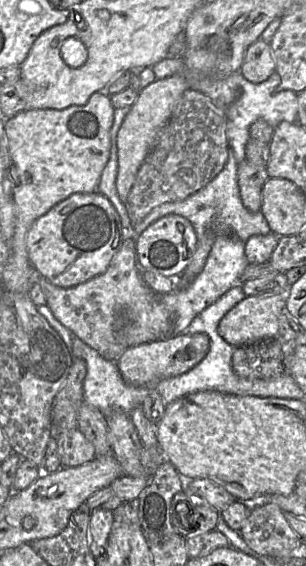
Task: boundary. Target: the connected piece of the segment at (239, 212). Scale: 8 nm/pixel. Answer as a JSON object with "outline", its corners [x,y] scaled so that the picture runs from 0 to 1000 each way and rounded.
{"outline":[[[748,261],[745,284],[703,314],[601,353],[546,357],[503,367],[451,398],[431,401],[431,415],[454,417],[487,398],[552,378],[575,378],[618,389],[650,422],[663,415],[696,415],[703,420],[761,415],[801,428],[827,415],[886,412],[856,373],[820,375],[791,359],[778,329],[781,290],[765,267]]]}

